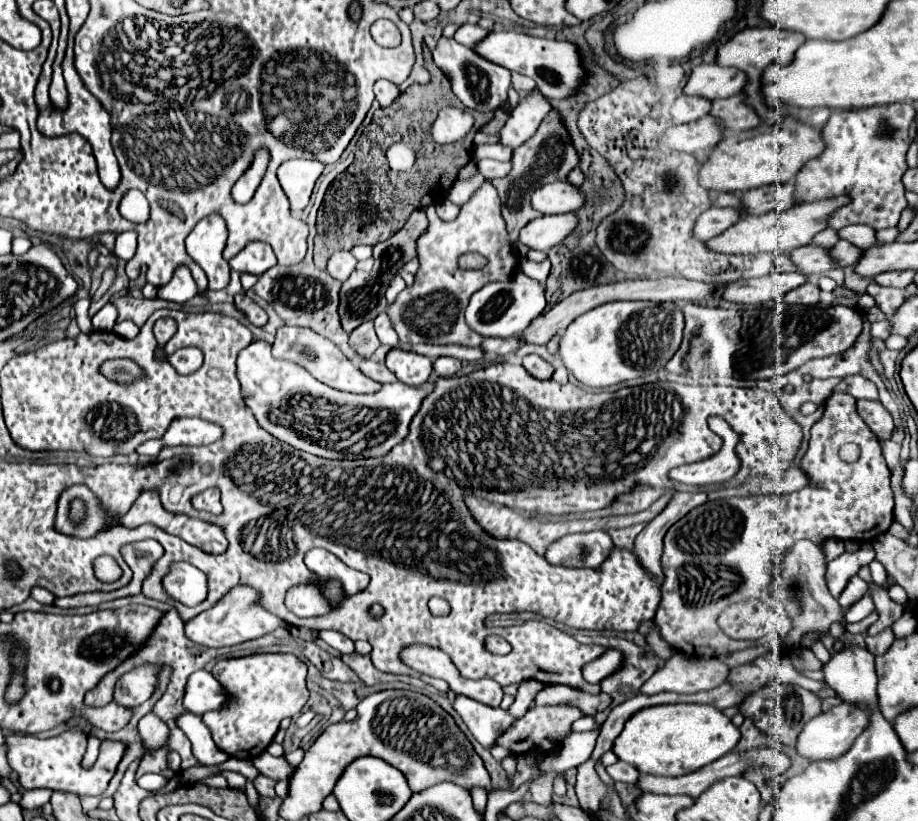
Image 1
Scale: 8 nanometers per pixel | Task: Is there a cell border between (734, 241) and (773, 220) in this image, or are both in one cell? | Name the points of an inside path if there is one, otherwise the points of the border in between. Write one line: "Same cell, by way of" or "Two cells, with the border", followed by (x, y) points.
Same cell, by way of (753, 226)

